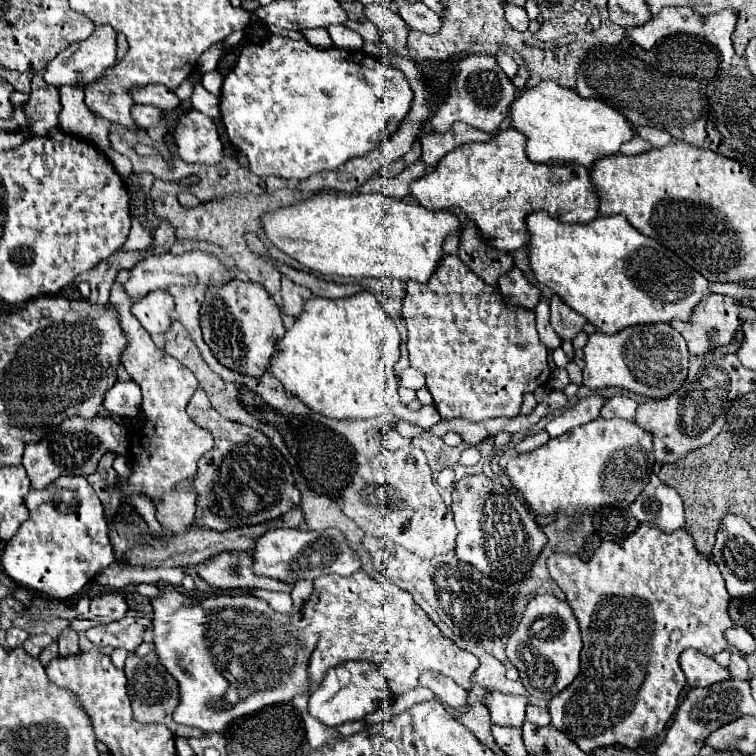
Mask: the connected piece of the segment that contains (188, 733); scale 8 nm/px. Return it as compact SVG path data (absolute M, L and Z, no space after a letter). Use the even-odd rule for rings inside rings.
M150 652L146 656L130 654L126 658L124 672L128 676L128 696L132 700L134 720L138 720L142 724L156 724L156 722L166 724L174 736L182 736L182 738L192 738L192 736L202 738L204 736L202 730L190 728L190 726L180 726L172 720L172 712L178 706L178 682L174 682L174 678L170 678L166 668L160 664L156 652Z

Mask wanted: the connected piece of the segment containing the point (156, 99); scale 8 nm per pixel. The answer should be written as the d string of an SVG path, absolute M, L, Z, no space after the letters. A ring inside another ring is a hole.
M148 84L144 88L138 88L132 92L132 96L136 104L152 104L162 110L174 110L180 104L176 94L170 88L160 86L160 84Z

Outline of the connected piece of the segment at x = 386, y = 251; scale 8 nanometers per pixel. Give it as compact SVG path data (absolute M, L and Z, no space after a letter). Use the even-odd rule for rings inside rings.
M327 191L314 194L310 200L300 200L292 206L280 206L274 212L262 214L260 220L268 240L284 254L296 258L300 264L320 274L338 274L350 278L398 278L428 282L440 258L442 244L448 234L458 230L458 218L450 212L434 212L418 202L396 200L386 194L346 194Z

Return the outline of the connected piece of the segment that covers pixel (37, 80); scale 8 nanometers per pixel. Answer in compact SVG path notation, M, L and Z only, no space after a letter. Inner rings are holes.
M42 70L32 78L32 92L24 104L28 126L26 130L36 136L46 136L50 128L58 128L58 114L62 110L58 88L50 86L42 78Z

